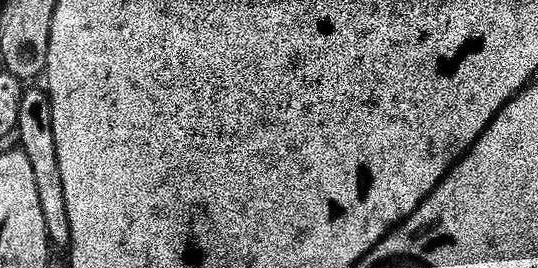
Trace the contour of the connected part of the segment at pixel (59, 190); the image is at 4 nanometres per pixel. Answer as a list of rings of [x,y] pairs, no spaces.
[[[32,86],[25,89],[17,128],[22,152],[28,154],[28,160],[32,162],[32,171],[36,174],[40,206],[44,210],[44,226],[48,226],[51,245],[55,249],[69,249],[71,247],[71,220],[68,218],[68,202],[64,198],[64,178],[60,178],[60,158],[56,154],[56,134],[52,126],[49,93],[43,87]]]

